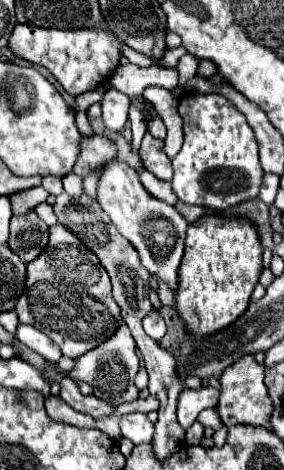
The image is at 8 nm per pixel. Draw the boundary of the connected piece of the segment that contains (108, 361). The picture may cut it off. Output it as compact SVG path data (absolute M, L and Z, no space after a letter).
M122 324L118 328L118 332L108 338L102 346L86 352L82 358L76 360L76 366L70 372L64 372L58 368L58 364L54 364L54 370L62 376L72 378L74 382L88 382L94 388L94 396L108 402L110 406L120 406L124 402L132 402L138 398L138 388L134 386L134 376L138 372L140 364L136 358L136 342L130 334L130 330L126 328L126 324Z

